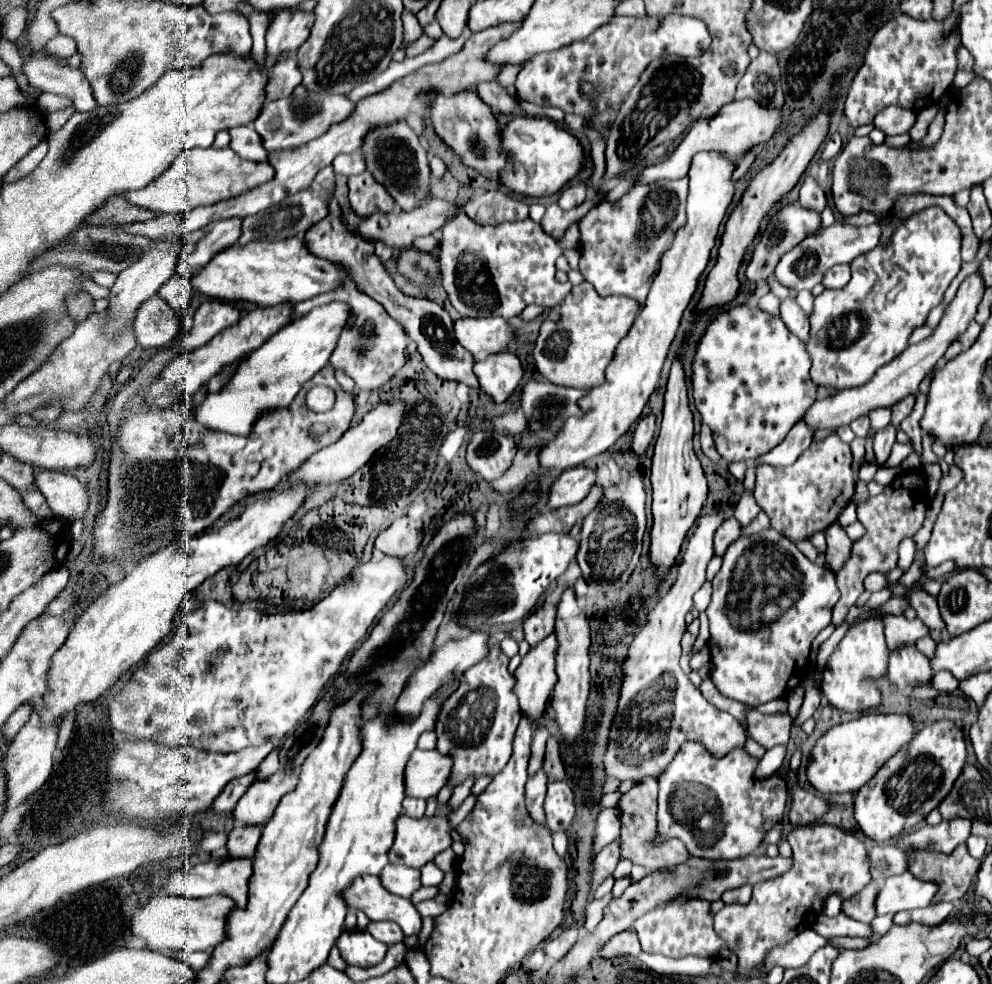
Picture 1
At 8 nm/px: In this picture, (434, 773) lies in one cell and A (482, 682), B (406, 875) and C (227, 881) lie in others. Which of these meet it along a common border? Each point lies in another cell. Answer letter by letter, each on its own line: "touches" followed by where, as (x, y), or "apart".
A: touches (451, 762)
B: apart
C: apart

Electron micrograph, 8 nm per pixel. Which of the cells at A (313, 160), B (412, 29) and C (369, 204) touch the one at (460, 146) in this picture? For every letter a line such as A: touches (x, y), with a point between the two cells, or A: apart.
A: touches (448, 95)
B: apart
C: apart

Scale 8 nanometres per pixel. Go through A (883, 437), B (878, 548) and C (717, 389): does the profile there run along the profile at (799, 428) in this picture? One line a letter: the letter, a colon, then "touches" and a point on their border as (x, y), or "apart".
A: apart
B: apart
C: touches (780, 442)

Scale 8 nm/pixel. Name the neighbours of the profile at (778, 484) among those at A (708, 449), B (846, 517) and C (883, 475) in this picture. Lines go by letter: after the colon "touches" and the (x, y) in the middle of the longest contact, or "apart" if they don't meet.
A: apart
B: touches (842, 509)
C: apart

